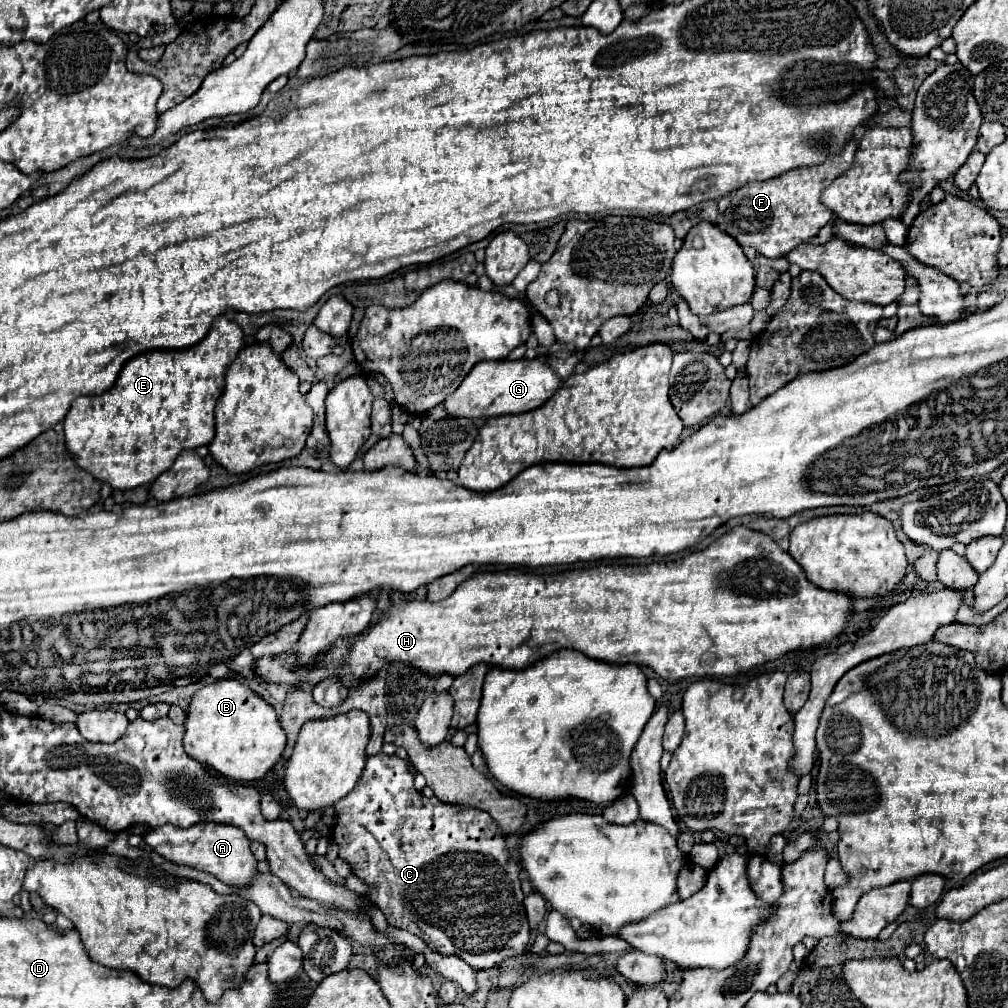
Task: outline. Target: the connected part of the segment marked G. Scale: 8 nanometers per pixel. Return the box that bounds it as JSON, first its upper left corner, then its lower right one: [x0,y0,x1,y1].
[442,360,562,418]

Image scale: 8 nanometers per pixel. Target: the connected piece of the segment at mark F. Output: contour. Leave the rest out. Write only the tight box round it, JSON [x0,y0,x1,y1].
[722,140,856,258]

